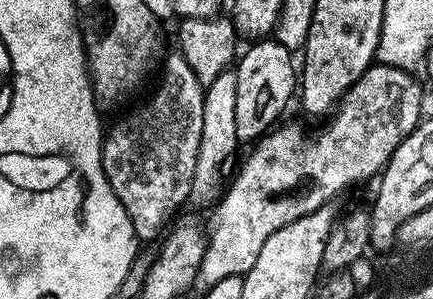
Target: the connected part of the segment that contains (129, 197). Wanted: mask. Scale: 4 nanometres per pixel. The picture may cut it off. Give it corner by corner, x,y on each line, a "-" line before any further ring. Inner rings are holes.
177,52
171,55
158,67
159,79
151,90
151,95
140,106
135,106
124,118
119,118
110,127
106,127
103,135
103,171
108,184
113,188
117,200
125,208
129,220
133,224
136,239
158,239
164,233
163,225
171,213
189,197
194,164
201,143
202,102
204,87
193,76
185,58

